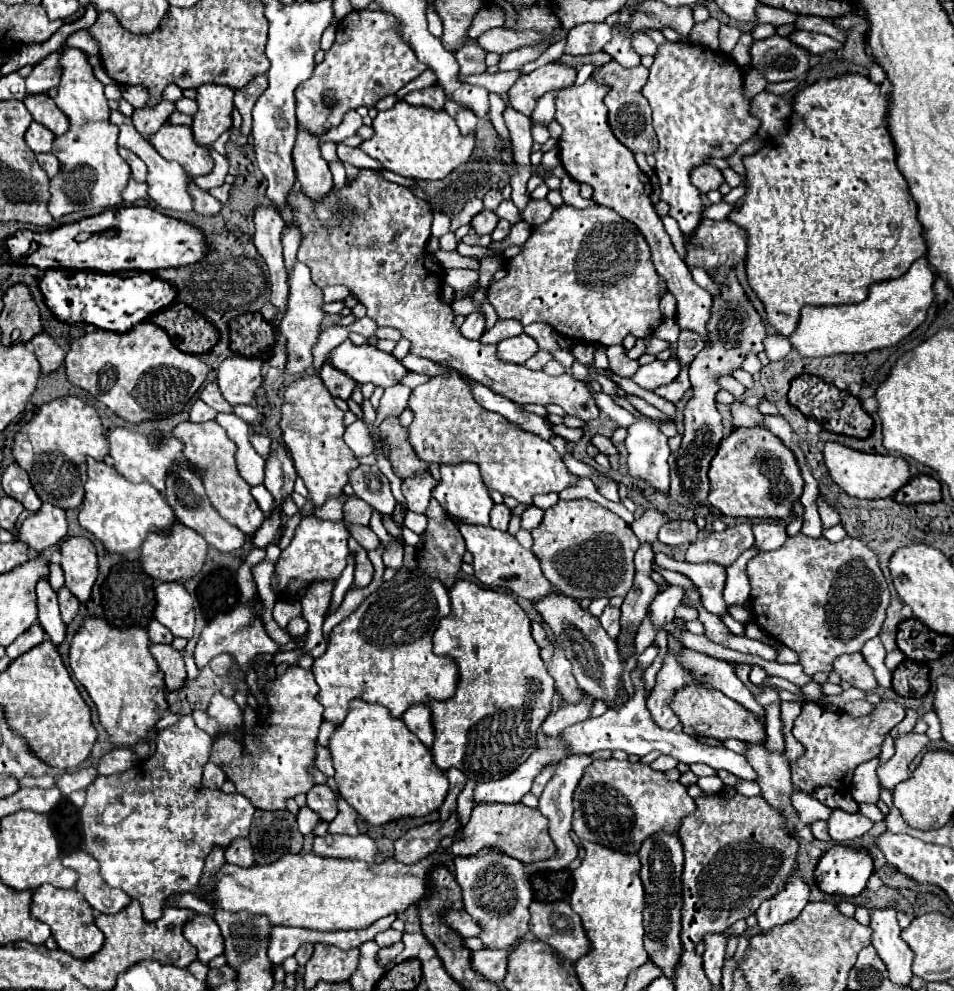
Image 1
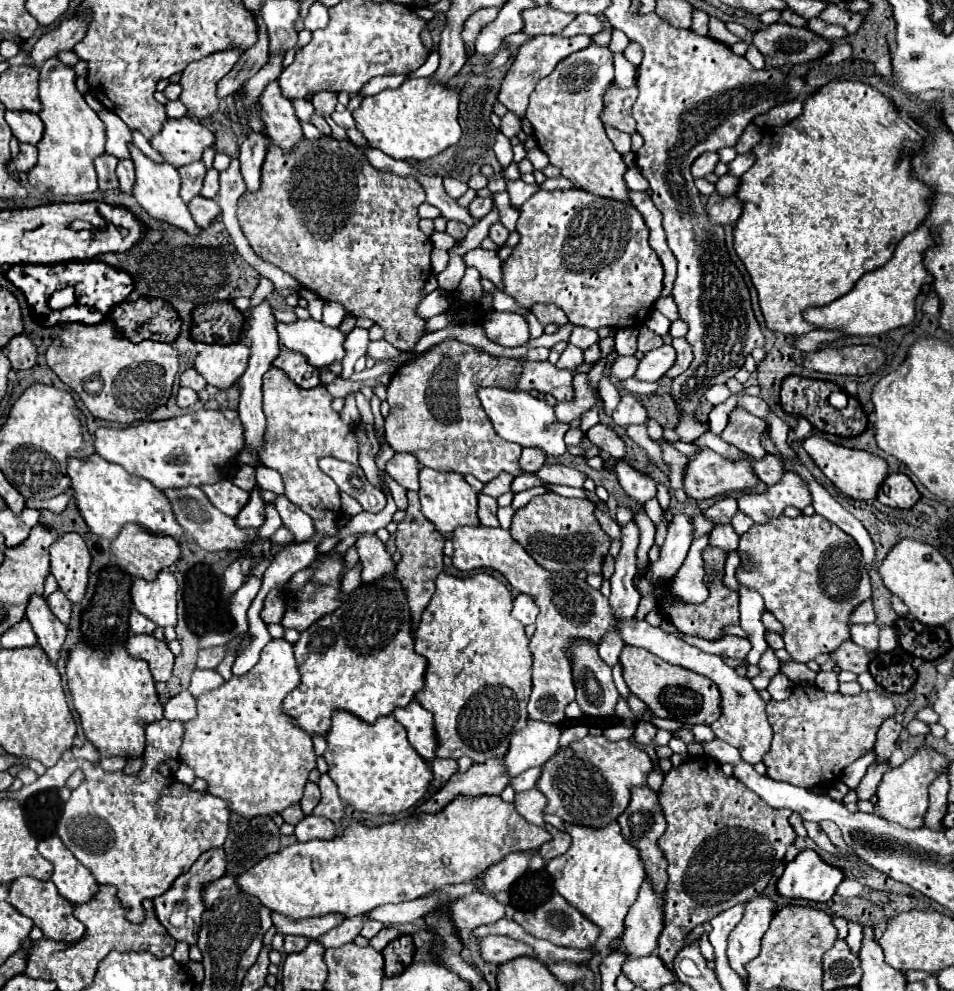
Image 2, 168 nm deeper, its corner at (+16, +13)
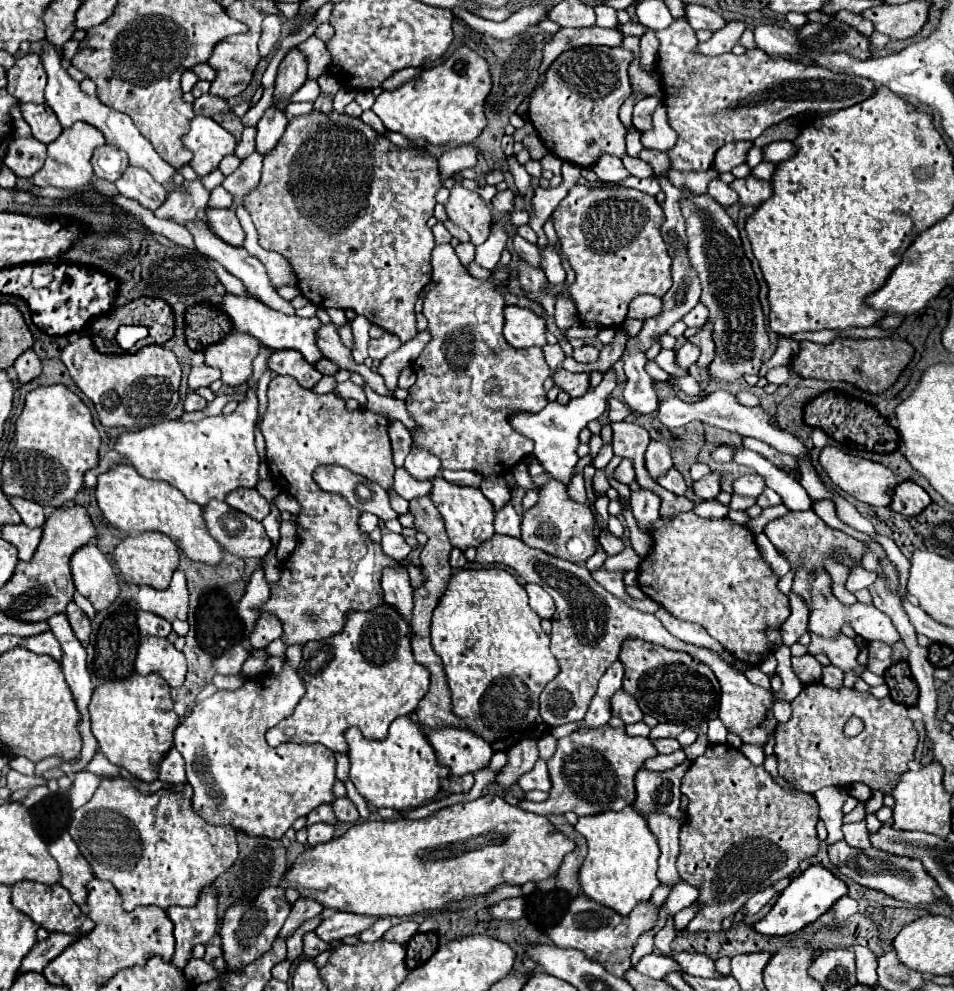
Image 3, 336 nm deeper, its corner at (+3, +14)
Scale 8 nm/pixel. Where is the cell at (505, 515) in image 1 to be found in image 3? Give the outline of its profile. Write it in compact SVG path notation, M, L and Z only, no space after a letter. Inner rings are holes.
M507 502L501 510L495 512L495 522L493 524L495 524L495 532L497 534L507 534L507 536L515 536L515 538L521 536L521 530L519 530L521 518L515 512L511 502Z

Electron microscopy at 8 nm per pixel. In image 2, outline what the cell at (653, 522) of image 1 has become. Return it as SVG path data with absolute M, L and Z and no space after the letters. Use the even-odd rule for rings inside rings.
M618 461L614 467L620 485L624 487L626 495L636 503L636 505L644 505L648 499L656 497L656 481L652 477L648 477L646 473L634 469L628 461Z

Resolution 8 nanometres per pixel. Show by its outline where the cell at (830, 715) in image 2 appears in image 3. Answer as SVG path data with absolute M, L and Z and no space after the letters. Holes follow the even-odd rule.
M815 682L805 684L791 706L791 718L775 730L775 756L779 774L801 792L813 794L823 786L845 788L853 782L863 782L871 790L889 792L913 760L917 730L907 714L907 706L895 702L891 696L875 698L871 692L857 692L845 686L833 690ZM853 716L861 718L865 728L859 736L849 738L843 734L843 726Z

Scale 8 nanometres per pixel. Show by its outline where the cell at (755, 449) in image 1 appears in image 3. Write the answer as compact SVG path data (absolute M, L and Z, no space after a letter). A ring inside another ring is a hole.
M711 472L693 484L693 492L703 500L715 500L721 492L721 480L723 476L719 472Z

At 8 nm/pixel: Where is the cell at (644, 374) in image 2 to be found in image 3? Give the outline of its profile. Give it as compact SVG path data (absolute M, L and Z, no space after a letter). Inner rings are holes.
M685 342L685 344L675 352L675 360L677 360L677 366L679 366L681 370L689 370L689 366L697 362L697 358L699 358L699 348L693 346L693 344L689 344L689 342Z

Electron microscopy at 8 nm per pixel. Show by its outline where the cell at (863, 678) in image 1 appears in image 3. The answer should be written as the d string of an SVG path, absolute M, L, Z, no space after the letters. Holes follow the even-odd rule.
M871 642L867 646L869 650L869 660L867 660L867 668L877 674L883 676L883 672L893 664L891 662L891 646L887 644L879 644L879 642Z

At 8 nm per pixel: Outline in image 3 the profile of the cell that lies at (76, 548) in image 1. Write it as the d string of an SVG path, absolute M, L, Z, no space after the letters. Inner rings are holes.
M85 544L71 556L75 590L85 596L95 610L105 610L119 594L117 576L107 556L95 546Z

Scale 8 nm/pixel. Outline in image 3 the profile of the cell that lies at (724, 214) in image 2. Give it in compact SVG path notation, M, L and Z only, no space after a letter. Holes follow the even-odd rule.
M747 176L743 180L733 180L729 184L729 188L739 194L741 206L755 206L757 208L761 202L765 202L771 196L769 182L757 180L755 176Z

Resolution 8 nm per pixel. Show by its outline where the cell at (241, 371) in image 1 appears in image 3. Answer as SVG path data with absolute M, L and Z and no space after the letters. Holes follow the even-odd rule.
M231 332L225 340L205 348L205 364L221 370L221 382L225 386L241 386L251 378L251 364L257 354L257 338L241 332Z

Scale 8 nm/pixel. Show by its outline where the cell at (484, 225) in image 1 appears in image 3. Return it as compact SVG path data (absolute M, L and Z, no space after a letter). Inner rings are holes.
M505 190L505 192L497 192L495 198L491 200L491 204L497 212L511 212L513 210L513 200L515 200L513 192Z

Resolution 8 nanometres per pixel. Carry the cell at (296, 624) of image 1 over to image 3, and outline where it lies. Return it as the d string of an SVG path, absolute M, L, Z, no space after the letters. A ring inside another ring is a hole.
M265 612L261 614L249 642L251 642L251 648L265 648L269 642L273 642L275 638L279 638L283 634L283 624L281 620L271 614L271 612Z

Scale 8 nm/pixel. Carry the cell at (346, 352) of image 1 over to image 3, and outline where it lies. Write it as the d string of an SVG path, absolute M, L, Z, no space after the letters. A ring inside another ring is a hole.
M225 294L223 302L219 306L231 318L237 332L247 332L247 334L255 336L261 344L265 344L265 346L269 346L273 350L299 350L309 364L317 364L323 358L323 354L321 354L321 350L317 346L317 338L319 338L317 332L319 332L319 328L323 324L321 324L321 320L317 316L313 316L313 318L287 316L287 314L281 314L281 312L261 304L255 298L233 296L233 294Z

